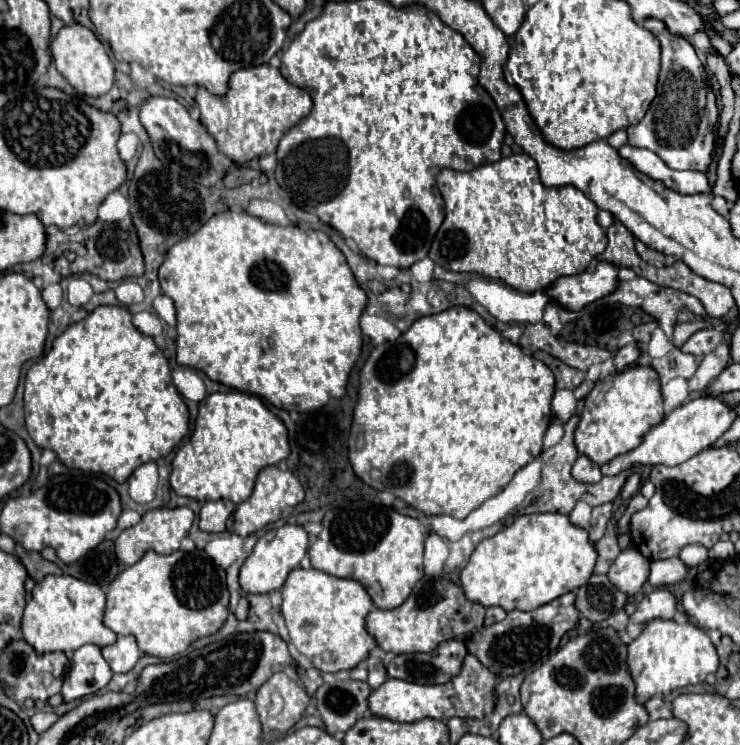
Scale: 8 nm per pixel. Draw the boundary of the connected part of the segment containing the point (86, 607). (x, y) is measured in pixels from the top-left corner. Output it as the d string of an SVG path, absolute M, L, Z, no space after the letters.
M46 576L32 590L32 600L24 608L22 634L24 640L34 646L36 652L74 652L84 644L96 644L100 648L114 644L116 634L102 624L106 594L98 584L78 580L74 576Z

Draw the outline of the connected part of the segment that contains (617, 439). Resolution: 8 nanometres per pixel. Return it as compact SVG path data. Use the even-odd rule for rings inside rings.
M630 366L620 374L610 374L596 382L594 390L586 396L580 424L576 428L576 448L598 466L612 458L634 450L644 434L664 420L664 404L660 394L660 380L650 366Z

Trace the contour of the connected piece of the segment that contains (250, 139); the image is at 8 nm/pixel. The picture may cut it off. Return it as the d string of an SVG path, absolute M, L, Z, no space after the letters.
M270 64L242 68L230 76L230 90L226 96L214 96L206 88L198 88L196 104L200 106L200 120L216 138L218 150L236 164L252 158L274 154L280 138L298 120L310 114L312 98L306 90L284 80L278 68Z

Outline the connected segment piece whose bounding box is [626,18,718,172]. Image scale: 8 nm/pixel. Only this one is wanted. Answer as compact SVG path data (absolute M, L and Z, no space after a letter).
M648 18L642 22L662 46L662 68L658 80L658 96L652 100L646 116L636 126L628 126L628 144L648 148L658 154L672 170L708 170L712 162L712 136L718 124L718 106L712 88L706 82L706 70L694 52L694 46L682 38L672 36L666 24Z

